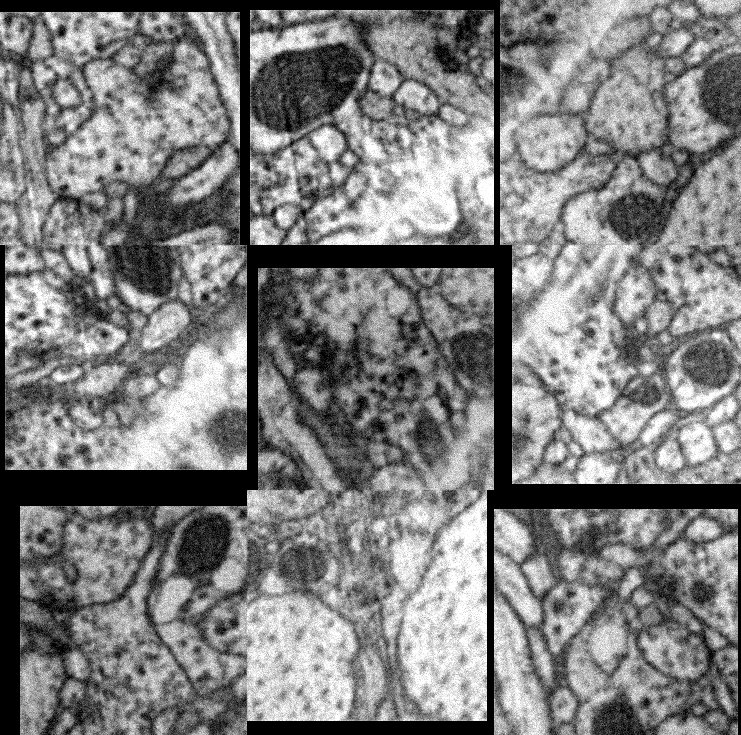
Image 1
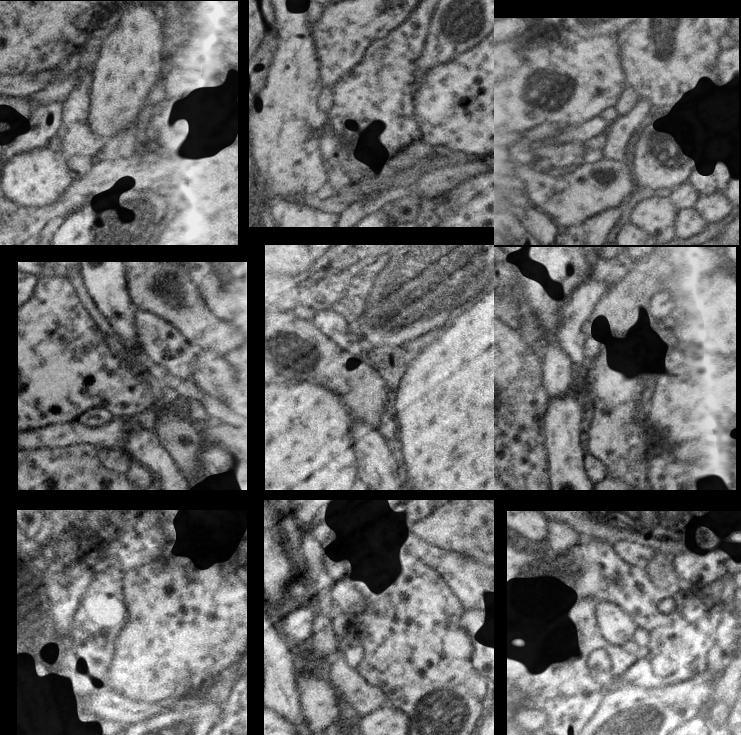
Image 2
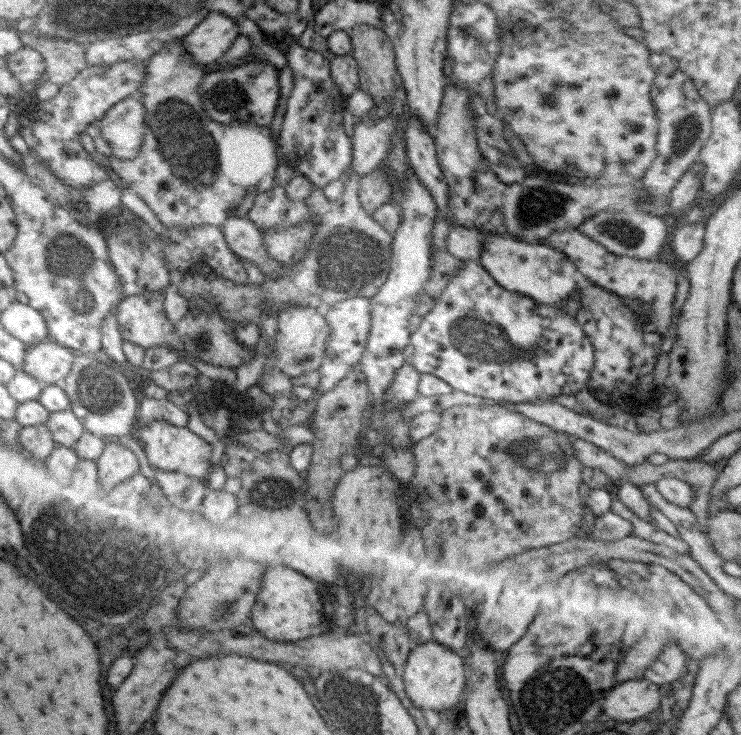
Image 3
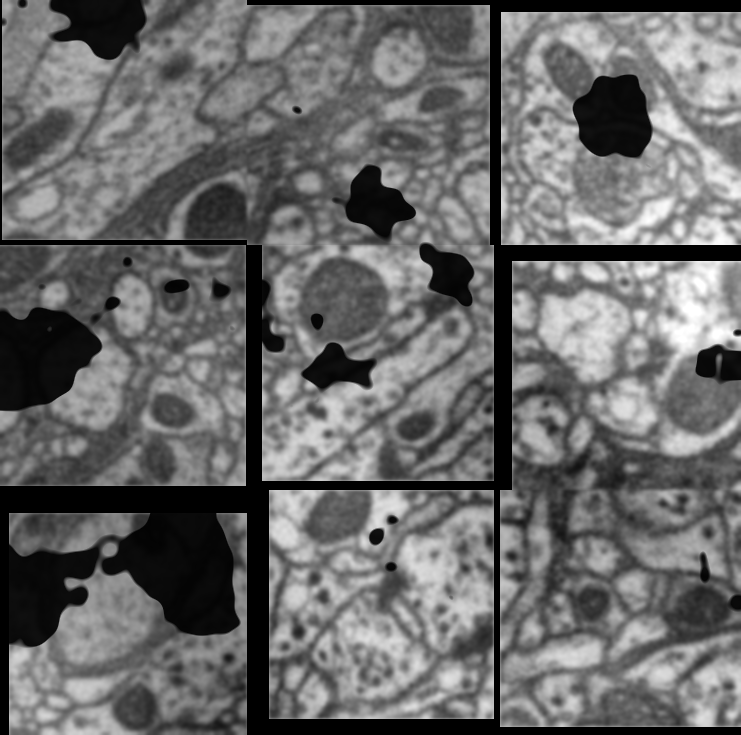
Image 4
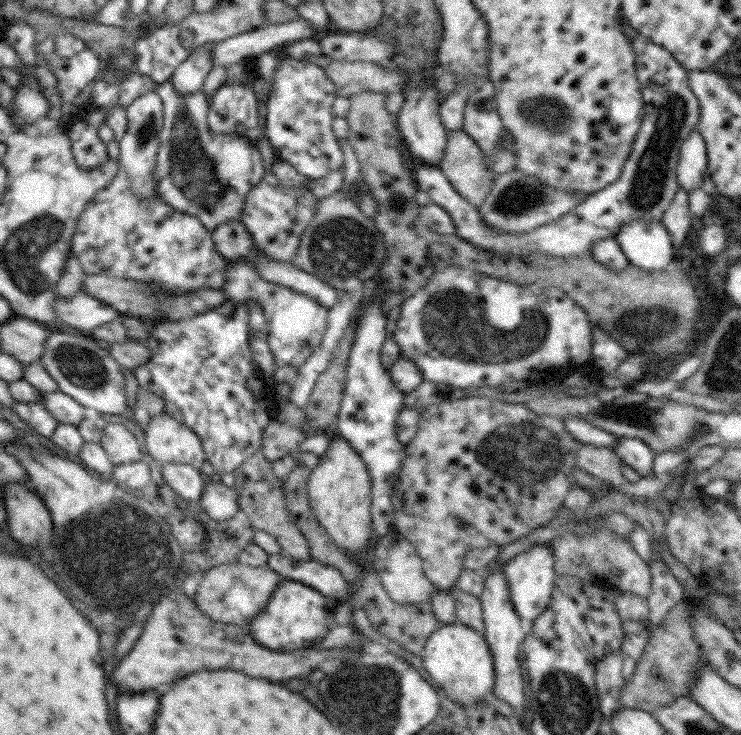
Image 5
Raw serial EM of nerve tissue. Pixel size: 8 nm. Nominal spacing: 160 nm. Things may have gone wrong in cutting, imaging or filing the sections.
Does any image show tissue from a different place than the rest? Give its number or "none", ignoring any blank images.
4

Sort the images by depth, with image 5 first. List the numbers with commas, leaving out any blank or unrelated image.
5, 3, 2, 1

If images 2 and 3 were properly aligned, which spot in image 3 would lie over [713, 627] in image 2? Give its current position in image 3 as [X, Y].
[26, 130]

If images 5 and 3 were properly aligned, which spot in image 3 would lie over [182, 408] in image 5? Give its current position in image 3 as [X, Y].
[190, 422]

